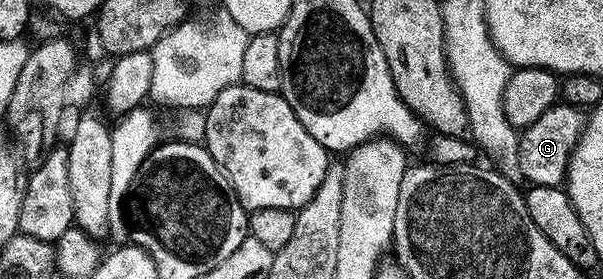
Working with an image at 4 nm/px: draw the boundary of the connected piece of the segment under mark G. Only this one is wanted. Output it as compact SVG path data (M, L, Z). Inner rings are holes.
M557 104L546 108L534 124L519 135L518 161L525 183L534 186L560 186L567 179L574 148L584 131L586 114L579 106Z

